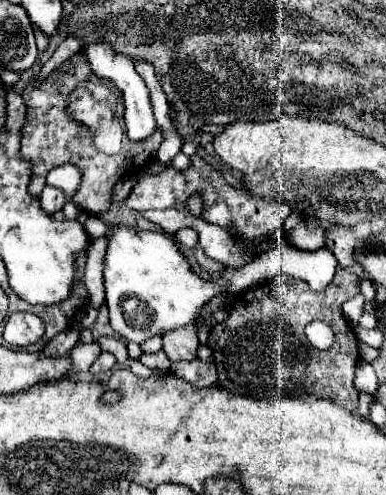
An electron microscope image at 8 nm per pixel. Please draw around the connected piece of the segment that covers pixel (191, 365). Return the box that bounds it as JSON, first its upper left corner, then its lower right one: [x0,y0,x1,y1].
[171,359,217,387]

